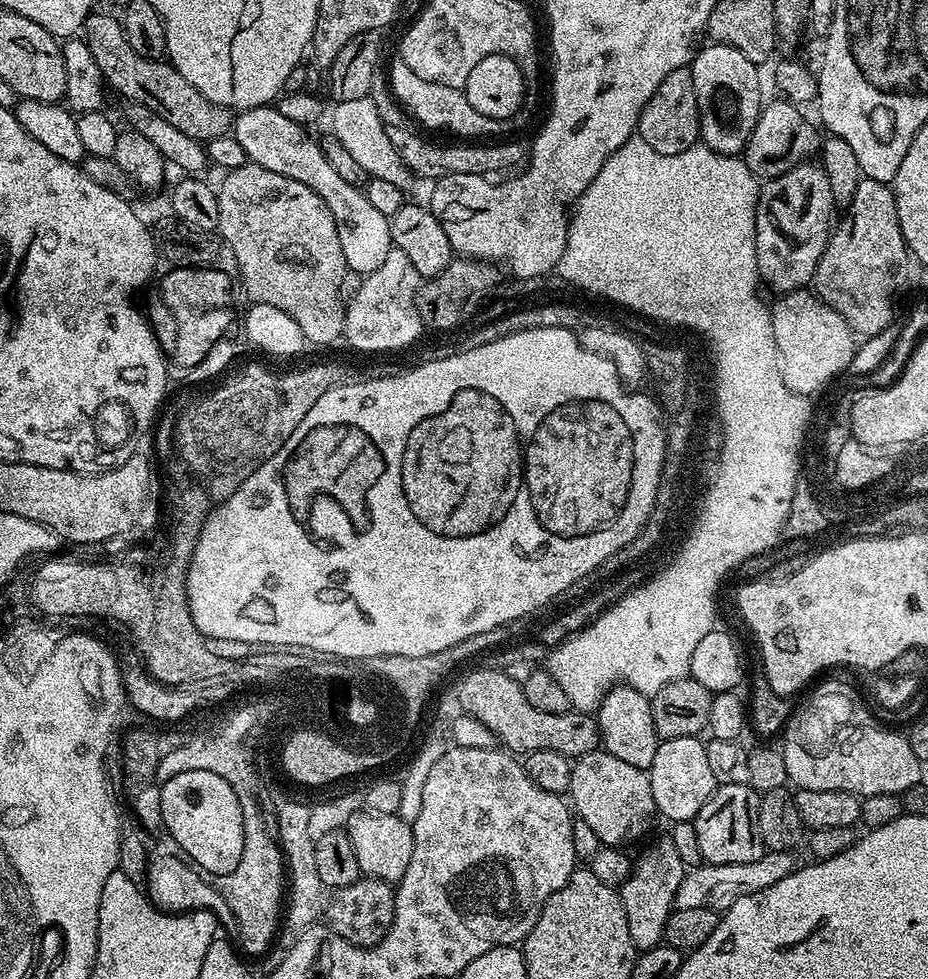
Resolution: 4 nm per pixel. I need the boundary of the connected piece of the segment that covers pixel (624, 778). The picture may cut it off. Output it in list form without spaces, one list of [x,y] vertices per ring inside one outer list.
[[[603,748],[575,759],[571,770],[568,796],[577,817],[586,822],[590,830],[598,836],[601,845],[607,847],[619,847],[640,837],[645,832],[652,816],[655,817],[656,814],[653,791],[650,788],[647,773],[643,769],[629,765],[622,758],[615,758]]]

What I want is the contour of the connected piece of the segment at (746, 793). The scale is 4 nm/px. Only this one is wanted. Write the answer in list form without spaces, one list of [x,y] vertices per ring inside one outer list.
[[[721,784],[716,789],[716,793],[706,802],[706,806],[702,806],[702,810],[698,810],[695,818],[696,833],[698,834],[698,850],[702,850],[702,861],[705,864],[733,864],[734,862],[754,862],[754,858],[762,858],[766,851],[762,834],[758,826],[760,796],[751,784]]]

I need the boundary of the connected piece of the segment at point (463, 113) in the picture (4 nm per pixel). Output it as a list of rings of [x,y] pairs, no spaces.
[[[396,62],[392,72],[390,70],[391,93],[400,107],[414,121],[425,124],[428,128],[437,128],[440,132],[453,132],[456,138],[496,138],[503,128],[505,121],[486,118],[470,106],[470,102],[464,96],[463,91],[450,86],[438,86],[434,82],[426,82],[426,78],[418,78],[410,66],[402,62]]]

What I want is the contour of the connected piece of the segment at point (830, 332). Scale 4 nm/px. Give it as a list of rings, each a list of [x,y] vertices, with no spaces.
[[[801,290],[785,292],[775,305],[771,305],[772,330],[779,340],[781,352],[785,356],[783,377],[788,386],[799,389],[806,397],[814,392],[827,389],[839,372],[847,373],[855,358],[858,347],[857,337],[852,327],[826,302],[822,302],[815,291]]]

